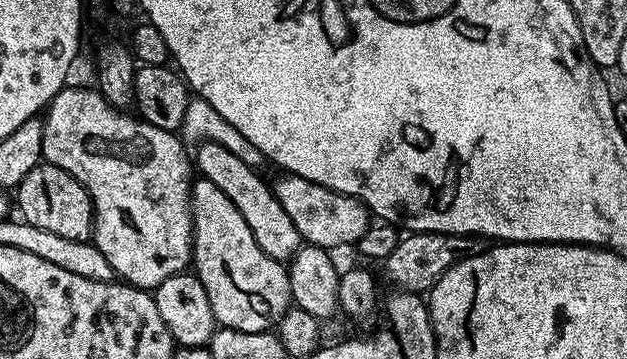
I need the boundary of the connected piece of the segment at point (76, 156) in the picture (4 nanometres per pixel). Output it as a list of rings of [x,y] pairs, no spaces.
[[[67,85],[44,110],[42,156],[45,161],[64,168],[64,172],[80,180],[88,192],[94,205],[92,241],[96,248],[100,248],[100,252],[104,252],[104,260],[112,264],[115,275],[123,283],[150,292],[168,280],[168,276],[183,273],[192,262],[192,162],[186,159],[187,147],[175,131],[153,126],[131,114],[108,104],[108,100],[97,89],[85,90],[82,86]]]

